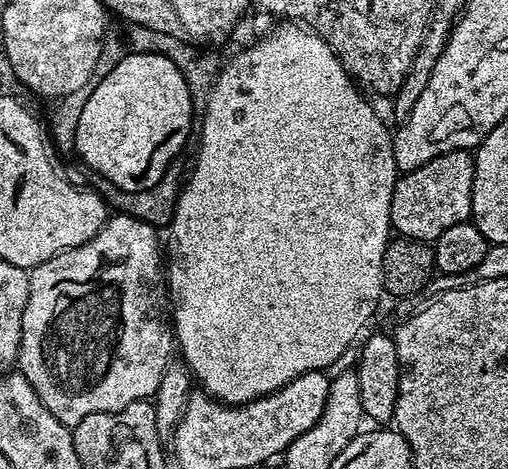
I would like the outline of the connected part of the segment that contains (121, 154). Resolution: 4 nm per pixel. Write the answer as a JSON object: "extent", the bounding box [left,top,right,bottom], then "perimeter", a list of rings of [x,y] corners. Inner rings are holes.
{"extent":[73,52,196,192],"perimeter":[[[158,52],[123,55],[114,69],[89,89],[90,97],[83,102],[73,125],[73,151],[120,192],[139,192],[156,186],[177,161],[174,159],[181,154],[190,136],[190,119],[194,116],[196,101],[181,70],[172,63],[169,55]]]}

